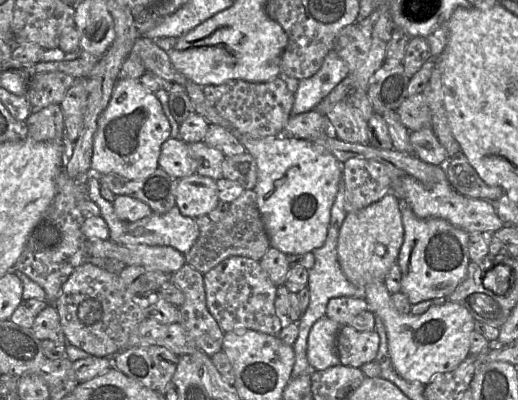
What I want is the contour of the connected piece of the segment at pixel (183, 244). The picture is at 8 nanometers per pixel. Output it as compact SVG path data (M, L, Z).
M91 174L87 180L88 198L96 203L100 209L100 216L105 220L109 228L109 240L123 246L148 245L148 246L170 246L182 254L187 254L197 238L200 231L196 221L187 216L183 216L176 205L167 213L151 215L136 221L128 222L120 220L115 214L113 204L105 200L100 194L100 182L97 174Z

